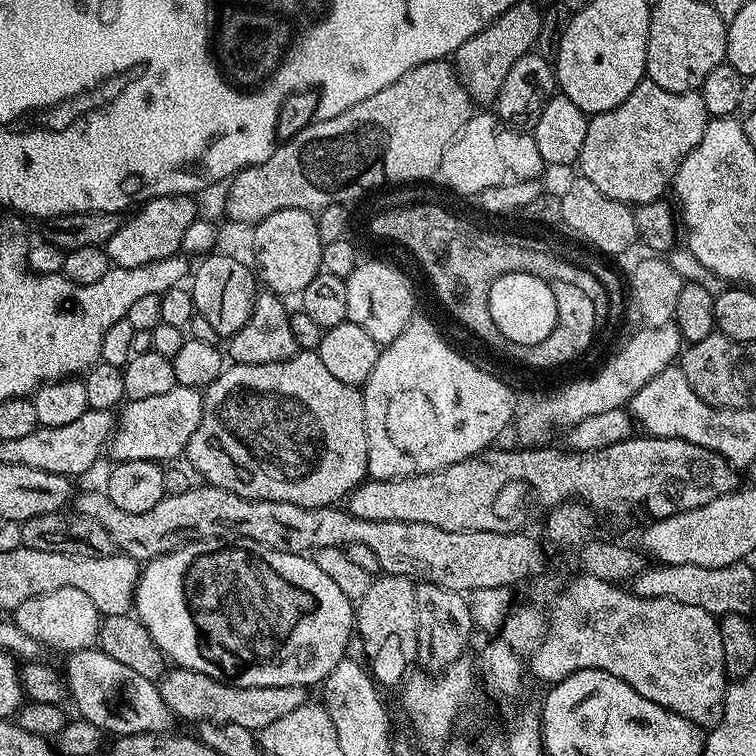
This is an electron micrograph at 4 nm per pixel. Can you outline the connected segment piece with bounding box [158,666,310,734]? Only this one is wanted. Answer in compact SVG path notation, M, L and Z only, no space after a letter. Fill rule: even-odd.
M169 667L158 681L162 702L180 720L211 721L214 724L237 723L246 730L259 733L261 728L278 722L285 714L298 710L298 706L309 703L308 688L302 686L250 686L239 688L218 682L206 674L198 674L189 668Z

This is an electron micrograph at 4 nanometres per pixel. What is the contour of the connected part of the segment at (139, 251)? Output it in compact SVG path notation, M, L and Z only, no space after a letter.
M181 194L153 196L151 200L143 201L131 213L133 216L121 223L114 238L108 240L106 251L109 261L117 268L133 268L146 266L146 262L158 262L162 258L177 255L182 246L182 238L186 235L186 229L190 227L190 222L198 218L196 204L192 200L195 199L191 195Z

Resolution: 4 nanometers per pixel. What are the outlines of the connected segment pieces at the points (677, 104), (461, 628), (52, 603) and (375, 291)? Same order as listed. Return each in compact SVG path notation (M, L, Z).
M647 78L641 80L628 97L614 110L597 112L588 121L586 142L582 142L580 159L578 161L579 175L585 180L594 182L606 198L614 198L629 206L655 204L665 191L669 191L673 178L676 177L678 166L702 142L702 134L706 130L710 117L702 102L699 91L671 92L662 90L654 81Z
M416 584L416 613L418 614L418 646L416 660L428 674L443 673L455 660L461 659L468 648L468 639L474 633L468 601L461 593L446 590L437 584Z
M63 587L45 595L28 598L22 606L14 610L14 623L38 641L42 646L52 647L65 652L95 647L102 617L92 599L82 590Z
M368 260L357 263L355 270L346 278L347 323L362 326L374 342L386 346L406 330L412 317L417 315L416 296L412 284L392 264L384 260Z

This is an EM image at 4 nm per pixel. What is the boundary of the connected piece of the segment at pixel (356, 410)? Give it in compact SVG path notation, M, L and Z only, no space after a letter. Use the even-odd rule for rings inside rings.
M300 350L286 362L262 366L232 364L202 395L202 418L186 449L187 463L201 481L251 500L330 508L339 505L368 476L363 391L357 385L338 382L326 370L319 351Z

